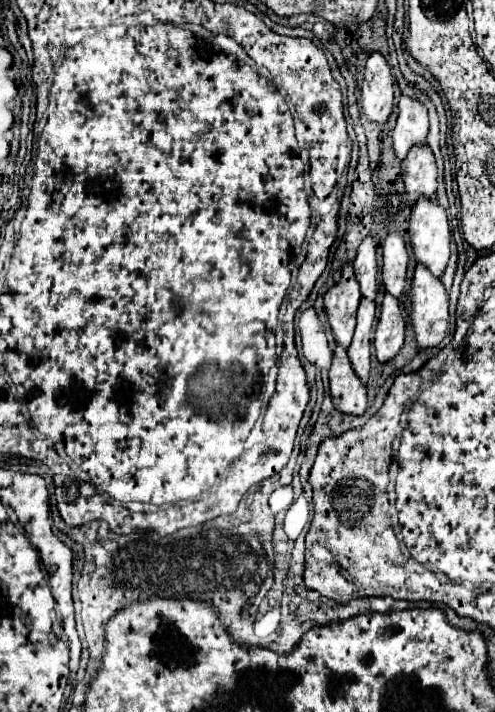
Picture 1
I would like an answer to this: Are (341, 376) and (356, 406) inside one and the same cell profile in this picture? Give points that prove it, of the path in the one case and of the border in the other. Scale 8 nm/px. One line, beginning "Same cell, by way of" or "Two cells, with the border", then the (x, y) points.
Same cell, by way of (353, 408)

